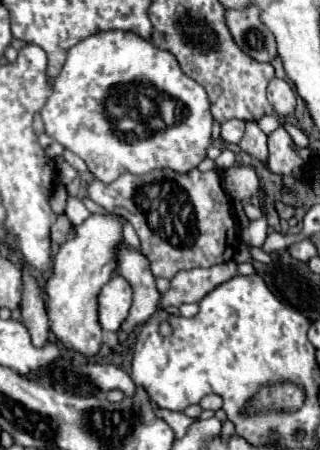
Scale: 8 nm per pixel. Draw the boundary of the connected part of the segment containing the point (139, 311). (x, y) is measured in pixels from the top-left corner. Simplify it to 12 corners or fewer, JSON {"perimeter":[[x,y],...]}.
{"perimeter":[[119,248],[119,272],[135,292],[117,332],[125,342],[157,312],[161,296],[147,258]]}

